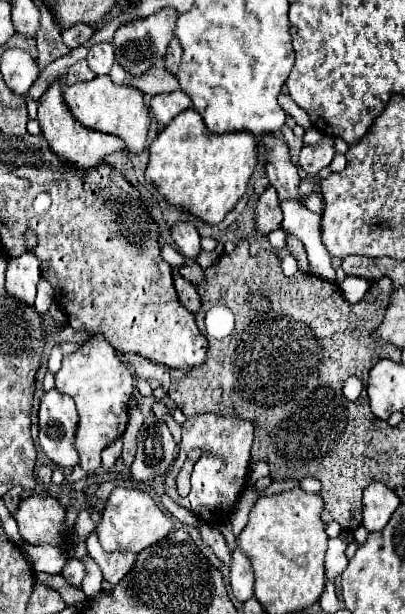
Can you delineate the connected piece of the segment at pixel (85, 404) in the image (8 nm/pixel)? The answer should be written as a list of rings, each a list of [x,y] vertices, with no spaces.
[[[92,335],[82,347],[64,357],[62,369],[56,373],[56,389],[76,401],[80,415],[80,425],[76,431],[80,467],[86,473],[94,473],[100,467],[102,449],[126,431],[128,399],[134,391],[132,373],[122,365],[116,351],[102,335]]]

